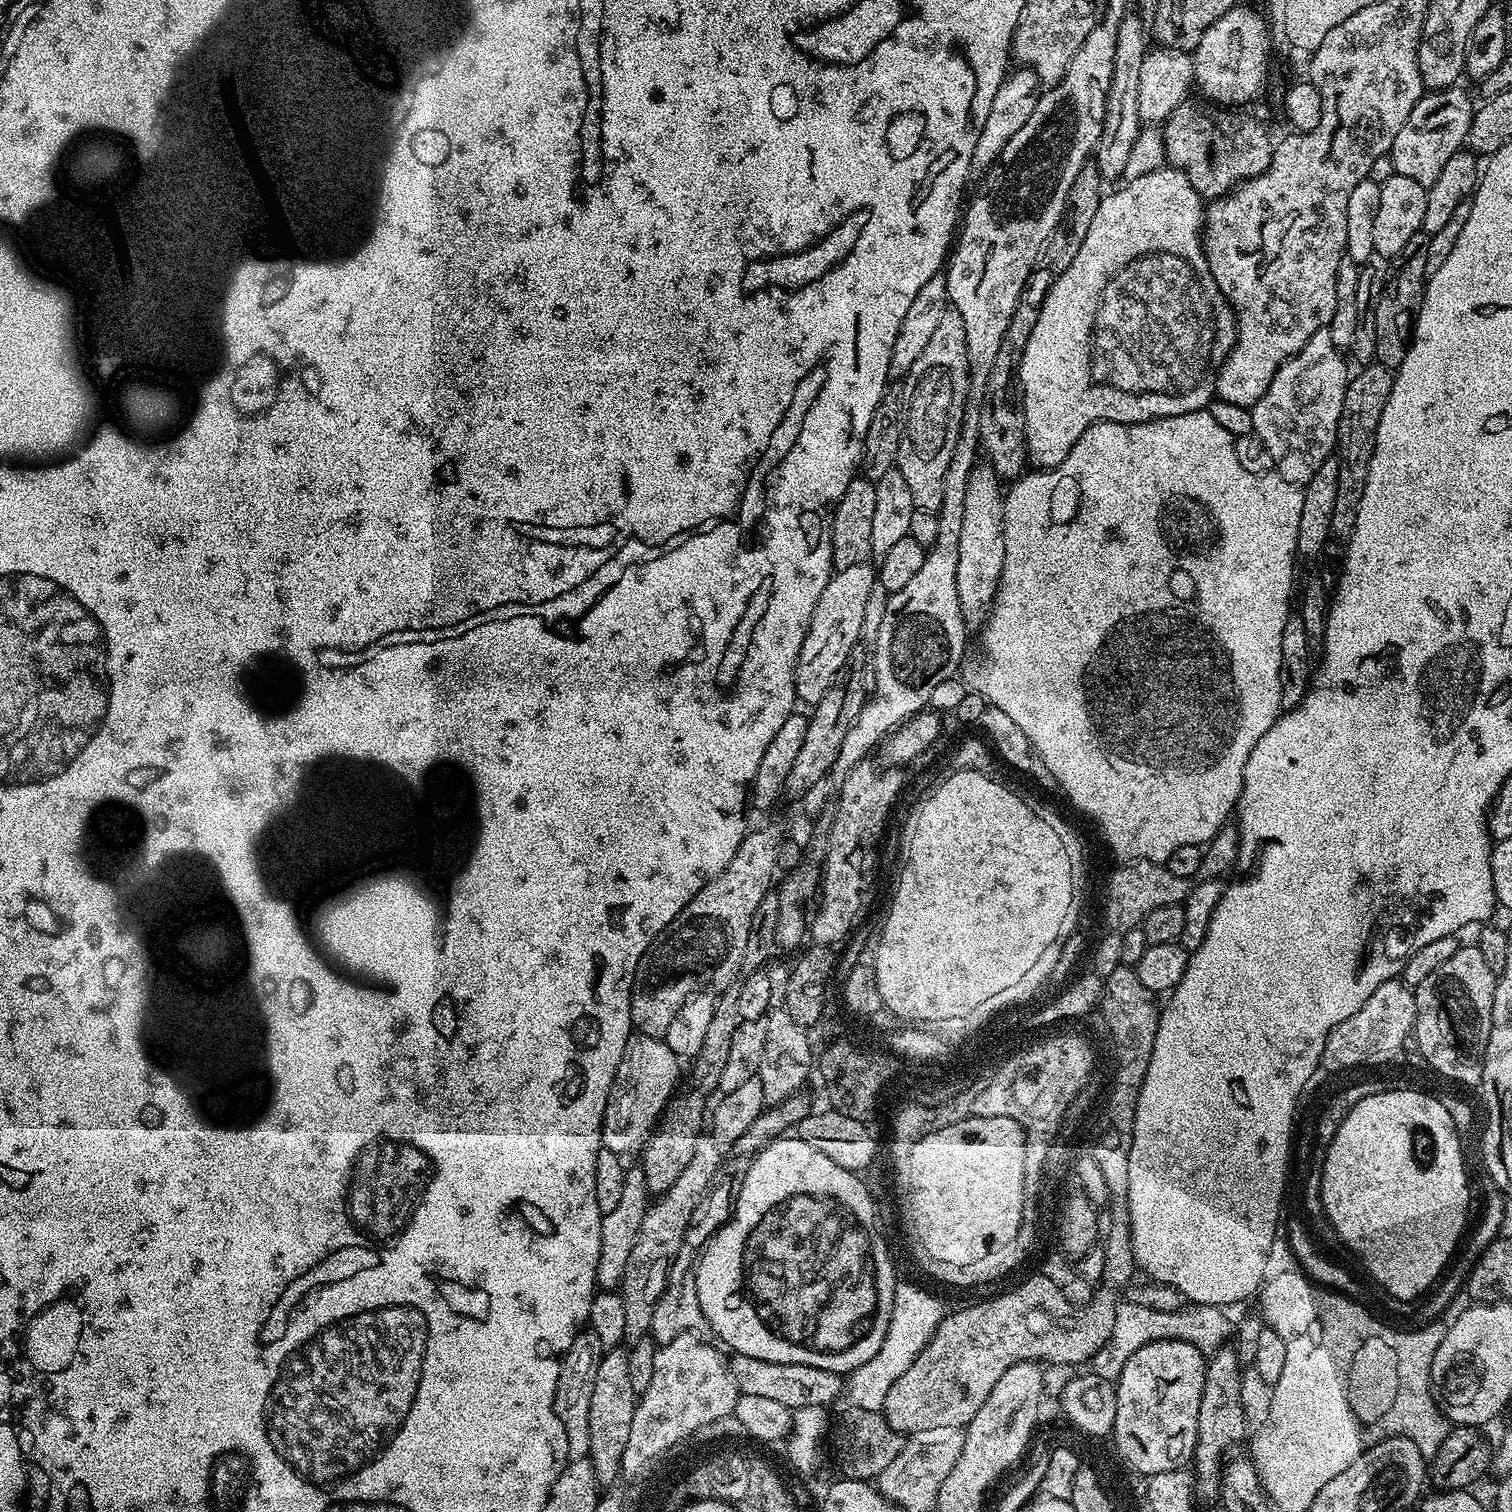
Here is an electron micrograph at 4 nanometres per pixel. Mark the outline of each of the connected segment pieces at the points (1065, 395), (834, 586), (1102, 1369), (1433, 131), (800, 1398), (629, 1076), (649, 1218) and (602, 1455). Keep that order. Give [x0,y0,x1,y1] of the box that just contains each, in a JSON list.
[[1018,166,1236,470],[794,563,878,706],[1092,1301,1236,1382],[1390,86,1474,188],[730,1354,846,1410],[600,1031,681,1154],[618,1135,723,1343],[587,1347,638,1485]]

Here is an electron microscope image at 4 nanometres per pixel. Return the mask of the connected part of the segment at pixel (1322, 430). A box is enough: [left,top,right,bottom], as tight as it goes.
[1250,328,1350,485]

